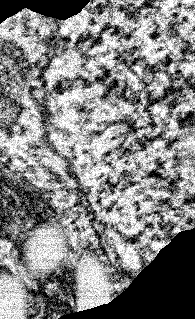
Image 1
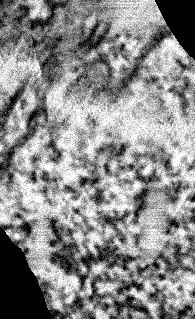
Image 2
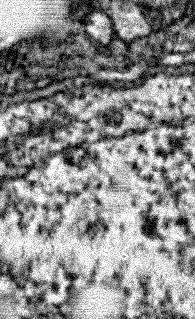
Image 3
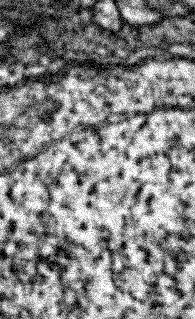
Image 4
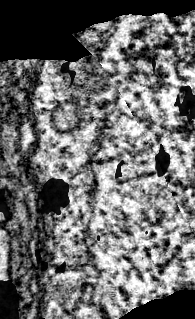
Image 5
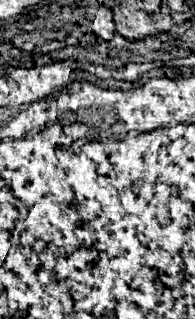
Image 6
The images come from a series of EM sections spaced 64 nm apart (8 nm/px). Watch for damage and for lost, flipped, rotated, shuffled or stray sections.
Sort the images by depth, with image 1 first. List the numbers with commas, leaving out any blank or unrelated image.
1, 5, 4, 3, 6, 2

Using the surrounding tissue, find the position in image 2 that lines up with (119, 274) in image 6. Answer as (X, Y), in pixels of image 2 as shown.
(189, 196)

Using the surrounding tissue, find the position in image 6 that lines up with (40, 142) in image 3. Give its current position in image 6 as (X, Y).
(42, 112)

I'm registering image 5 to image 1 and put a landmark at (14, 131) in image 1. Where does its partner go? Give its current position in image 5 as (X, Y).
(67, 134)

